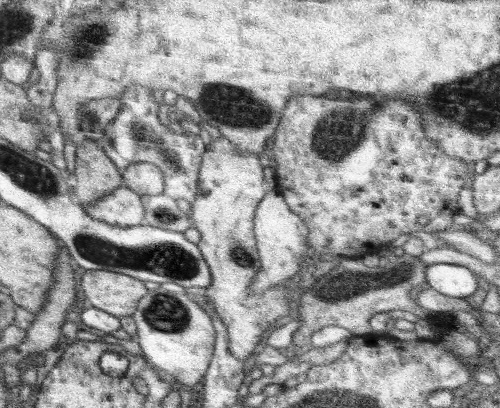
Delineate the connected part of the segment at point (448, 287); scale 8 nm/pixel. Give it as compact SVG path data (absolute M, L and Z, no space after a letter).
M436 263L426 269L427 287L449 297L473 296L478 291L478 275L468 267Z

